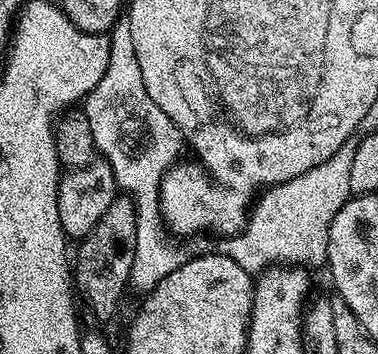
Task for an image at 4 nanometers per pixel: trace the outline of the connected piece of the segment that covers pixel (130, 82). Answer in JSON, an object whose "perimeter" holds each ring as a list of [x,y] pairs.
{"perimeter":[[[117,21],[111,31],[110,63],[106,63],[106,75],[98,81],[98,87],[90,91],[82,102],[82,112],[90,119],[90,132],[94,135],[96,152],[108,162],[114,171],[116,188],[129,197],[136,208],[136,246],[134,267],[130,267],[129,286],[146,295],[170,271],[178,271],[182,263],[193,256],[191,244],[181,243],[164,223],[160,214],[160,184],[169,169],[181,160],[180,152],[186,149],[186,138],[175,123],[150,99],[146,82],[142,80],[142,67],[138,67],[138,55],[134,55],[134,39],[130,39],[130,23]]]}

